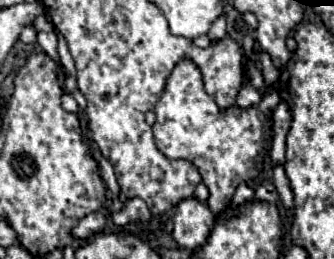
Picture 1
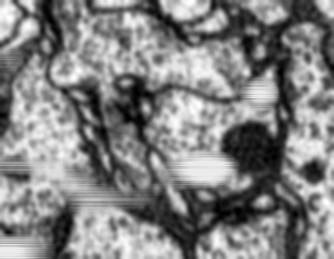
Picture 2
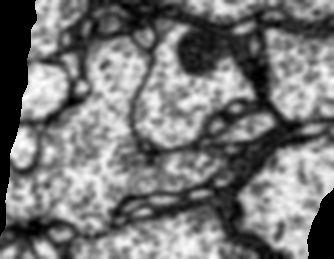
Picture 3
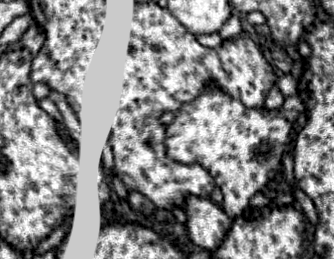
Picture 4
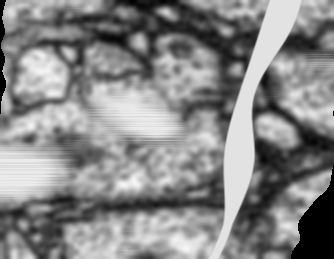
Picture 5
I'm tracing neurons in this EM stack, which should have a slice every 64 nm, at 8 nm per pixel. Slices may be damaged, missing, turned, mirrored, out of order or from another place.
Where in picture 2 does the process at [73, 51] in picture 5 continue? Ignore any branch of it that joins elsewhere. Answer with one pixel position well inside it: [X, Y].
[218, 23]

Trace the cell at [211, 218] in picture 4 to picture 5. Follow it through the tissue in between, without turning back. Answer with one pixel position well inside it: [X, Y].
[277, 128]

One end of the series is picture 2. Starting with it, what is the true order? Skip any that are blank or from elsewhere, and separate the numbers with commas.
2, 3, 4, 1, 5

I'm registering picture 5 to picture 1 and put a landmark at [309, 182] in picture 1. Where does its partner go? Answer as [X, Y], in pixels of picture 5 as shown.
[242, 3]

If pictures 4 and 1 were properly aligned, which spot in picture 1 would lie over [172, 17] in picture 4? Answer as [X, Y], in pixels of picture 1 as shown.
[160, 15]

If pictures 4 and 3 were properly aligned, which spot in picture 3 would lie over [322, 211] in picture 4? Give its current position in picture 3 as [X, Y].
[268, 7]

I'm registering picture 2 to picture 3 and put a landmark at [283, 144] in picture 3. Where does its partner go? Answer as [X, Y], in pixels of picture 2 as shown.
[172, 246]

